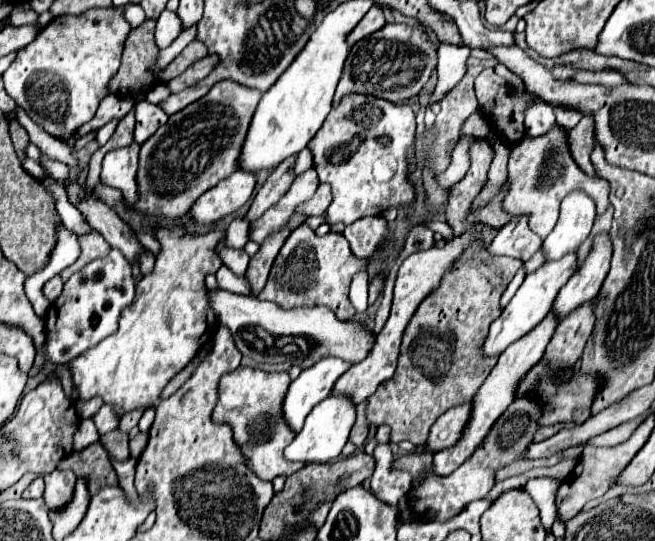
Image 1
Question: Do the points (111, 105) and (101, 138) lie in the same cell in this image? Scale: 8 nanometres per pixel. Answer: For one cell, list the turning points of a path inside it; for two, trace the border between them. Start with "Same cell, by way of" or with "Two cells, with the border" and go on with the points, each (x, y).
Two cells, with the border (97, 131), (103, 126), (105, 126), (107, 123), (112, 121), (113, 119), (118, 119), (122, 117)

